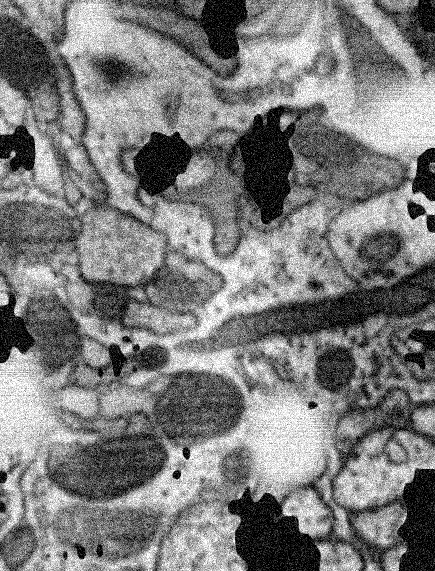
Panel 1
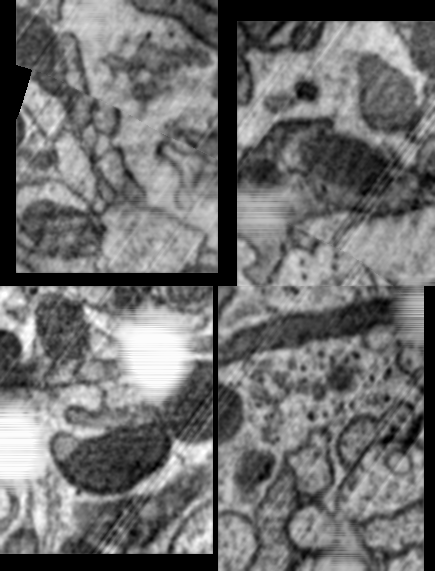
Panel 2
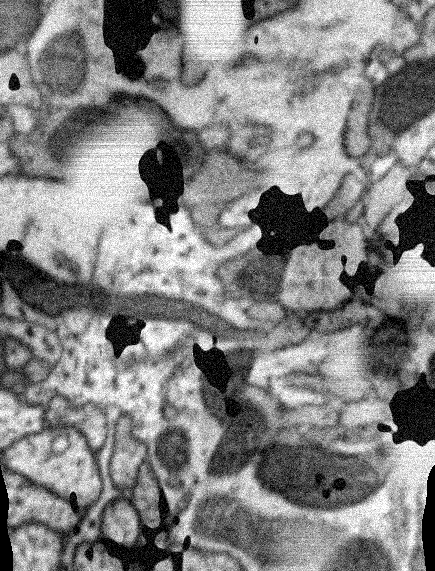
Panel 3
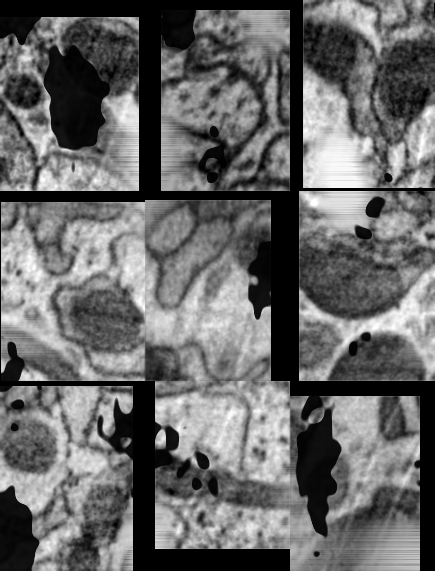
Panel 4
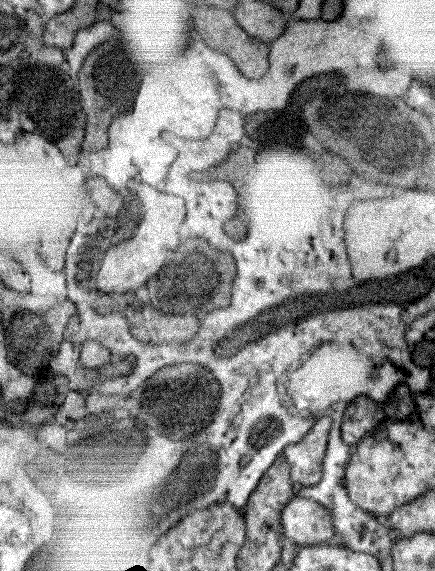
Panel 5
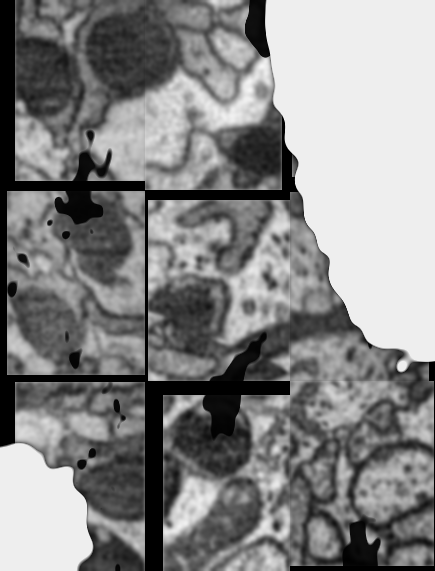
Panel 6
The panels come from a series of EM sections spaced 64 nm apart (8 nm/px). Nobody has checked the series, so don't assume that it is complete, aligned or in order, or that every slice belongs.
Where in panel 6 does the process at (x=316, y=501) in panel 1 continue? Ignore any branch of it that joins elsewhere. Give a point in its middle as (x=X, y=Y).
(x=324, y=542)

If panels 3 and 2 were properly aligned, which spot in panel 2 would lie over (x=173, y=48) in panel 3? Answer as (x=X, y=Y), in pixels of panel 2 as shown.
(x=263, y=70)

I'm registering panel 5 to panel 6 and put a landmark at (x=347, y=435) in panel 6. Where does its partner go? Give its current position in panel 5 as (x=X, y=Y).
(x=341, y=413)

